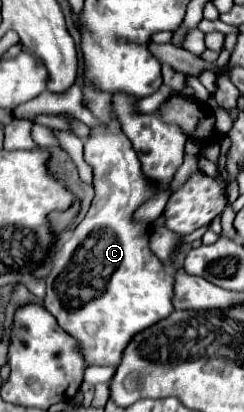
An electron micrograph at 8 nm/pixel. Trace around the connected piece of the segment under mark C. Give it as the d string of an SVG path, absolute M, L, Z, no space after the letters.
M92 83L82 87L82 99L86 109L100 119L100 127L90 127L90 137L84 141L84 161L94 169L94 191L96 197L86 213L86 217L76 225L70 237L62 243L62 247L54 255L54 267L46 277L46 297L44 307L56 317L58 325L72 337L76 337L80 345L80 353L84 353L84 361L88 365L118 365L124 347L138 331L154 325L156 321L168 317L172 307L172 283L174 277L168 275L162 263L148 249L148 225L132 223L134 209L146 201L154 187L140 171L140 161L132 143L120 127L120 121L114 115L112 93L98 91Z

